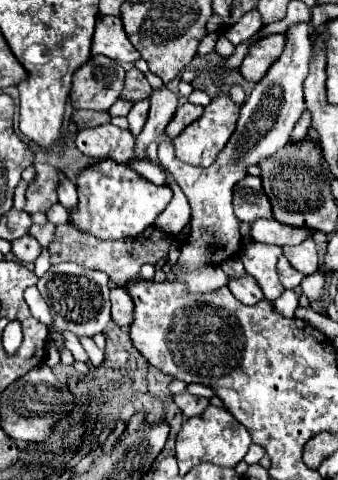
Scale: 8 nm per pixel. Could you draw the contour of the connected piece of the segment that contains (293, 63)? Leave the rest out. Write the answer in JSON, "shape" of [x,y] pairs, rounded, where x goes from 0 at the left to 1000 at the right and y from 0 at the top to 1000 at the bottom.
{"shape":[[[876,50],[864,58],[852,58],[846,67],[846,100],[840,100],[840,113],[822,121],[822,129],[805,133],[805,142],[793,146],[793,154],[757,175],[757,183],[746,188],[740,204],[716,217],[716,229],[710,229],[710,246],[704,246],[704,258],[698,258],[698,271],[692,279],[680,283],[675,300],[663,304],[663,313],[645,321],[645,329],[633,333],[627,346],[615,350],[574,350],[562,342],[544,342],[533,333],[521,333],[521,325],[509,321],[509,296],[473,296],[467,304],[467,333],[473,342],[515,367],[515,375],[527,379],[527,388],[538,392],[538,400],[550,404],[562,429],[568,429],[568,454],[562,454],[562,467],[568,467],[568,483],[544,508],[533,513],[533,538],[521,542],[521,550],[509,554],[509,567],[515,571],[556,571],[556,567],[574,567],[586,558],[604,558],[604,554],[651,554],[663,542],[680,542],[692,538],[698,529],[710,529],[716,521],[716,508],[710,508],[710,458],[692,450],[692,438],[686,438],[686,404],[692,404],[692,388],[722,371],[734,367],[734,350],[740,346],[757,346],[769,342],[769,333],[787,333],[799,325],[811,325],[828,308],[840,308],[858,292],[858,279],[870,271],[870,258],[882,254],[882,246],[893,242],[893,233],[905,229],[905,217],[899,217],[899,200],[893,200],[893,171],[899,163],[911,158],[911,125],[917,125],[917,58],[905,50]]]}

